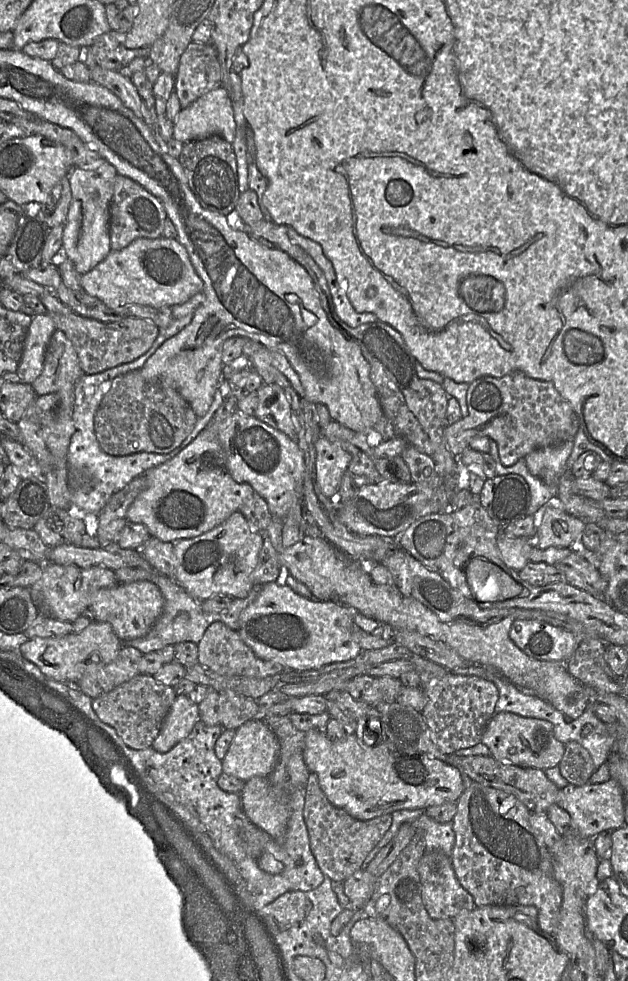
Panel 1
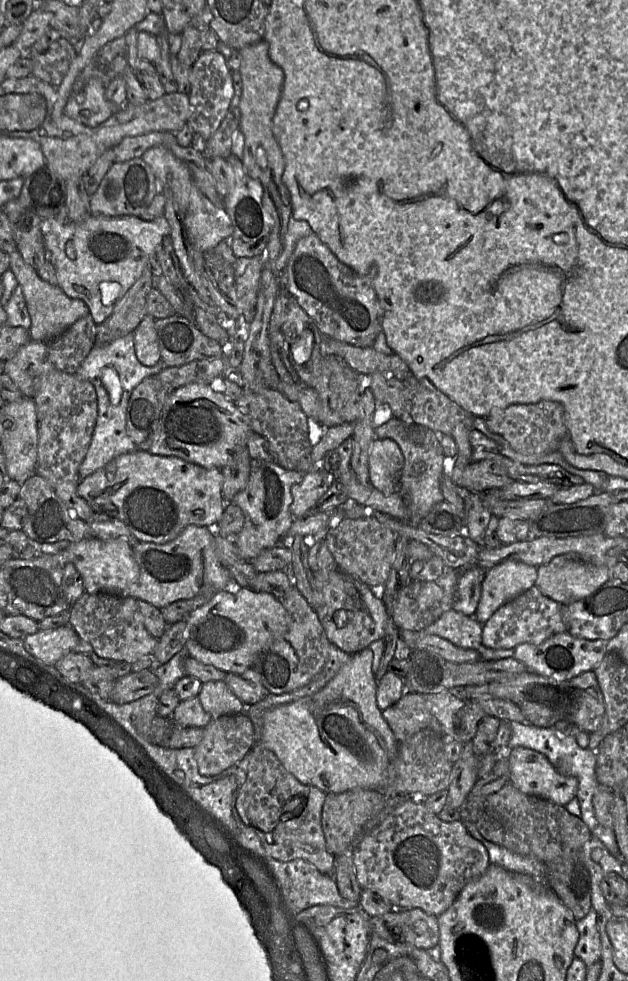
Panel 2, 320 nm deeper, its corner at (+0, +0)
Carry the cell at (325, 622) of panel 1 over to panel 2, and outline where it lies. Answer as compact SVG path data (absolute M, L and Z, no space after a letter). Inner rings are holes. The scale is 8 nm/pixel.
M236 587L215 593L204 605L186 618L185 645L189 656L201 663L212 665L226 673L241 675L251 669L261 650L287 632L290 615L281 602L266 592L256 592L249 587Z

